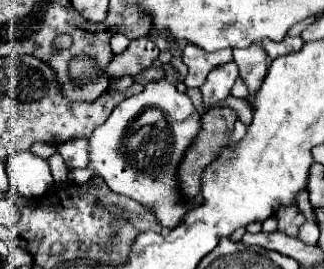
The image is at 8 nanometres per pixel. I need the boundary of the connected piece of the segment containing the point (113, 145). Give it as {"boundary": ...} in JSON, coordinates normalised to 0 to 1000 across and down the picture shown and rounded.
{"boundary":[[[522,230],[503,238],[497,260],[509,268],[497,297],[448,312],[441,342],[398,357],[392,372],[361,387],[330,454],[287,487],[272,520],[275,617],[256,632],[213,632],[207,669],[225,691],[250,691],[281,662],[312,654],[343,706],[386,721],[435,751],[441,766],[460,766],[485,796],[497,840],[540,840],[571,803],[571,781],[583,781],[571,751],[540,751],[540,632],[546,602],[559,602],[559,572],[608,506],[620,446],[583,357],[546,335],[546,260]]]}

